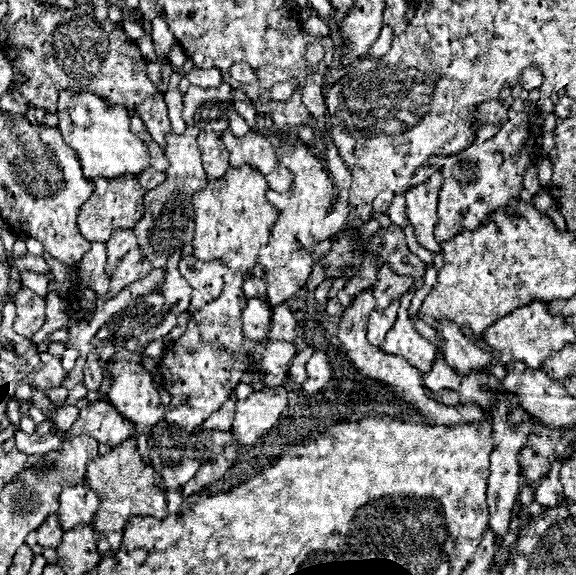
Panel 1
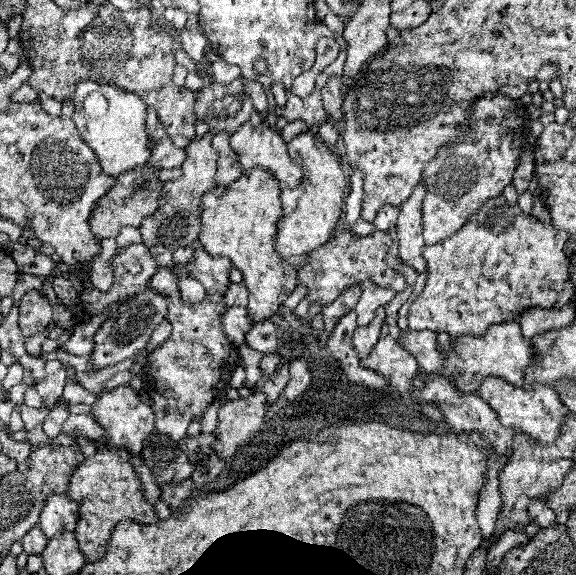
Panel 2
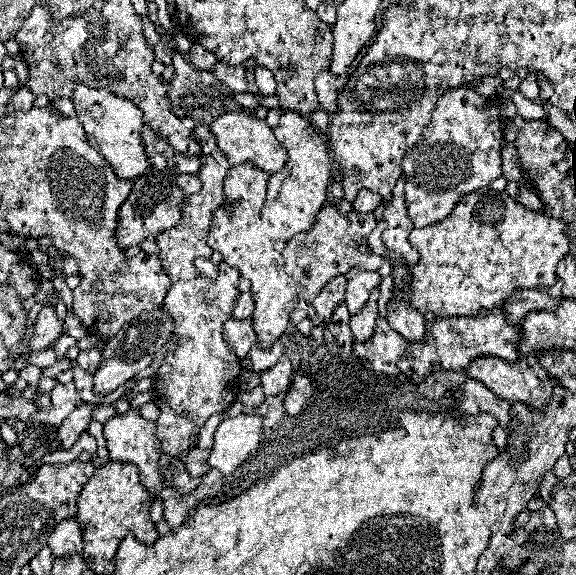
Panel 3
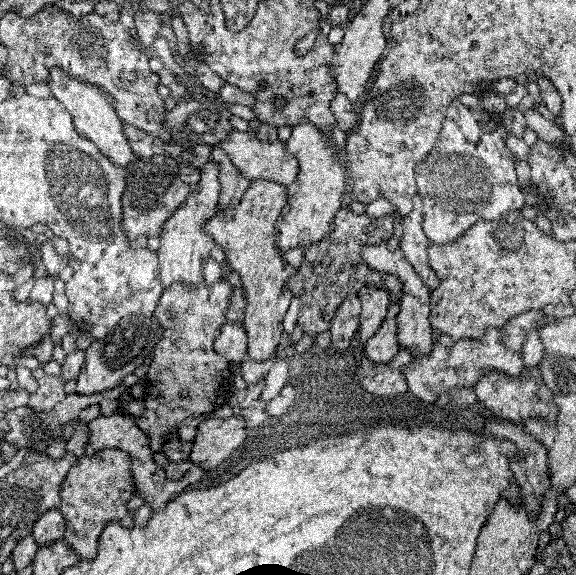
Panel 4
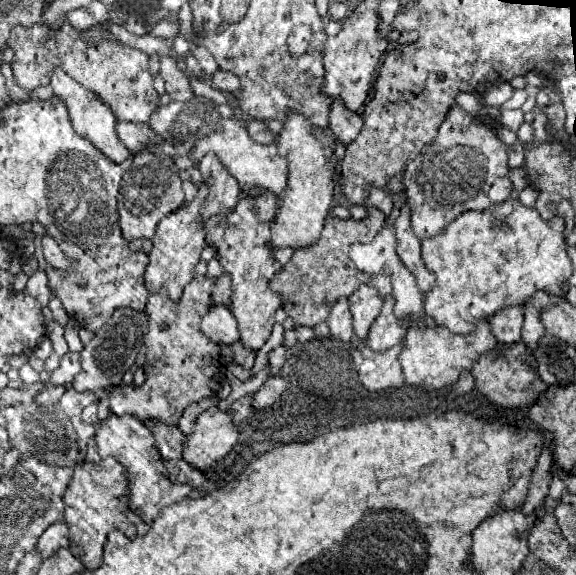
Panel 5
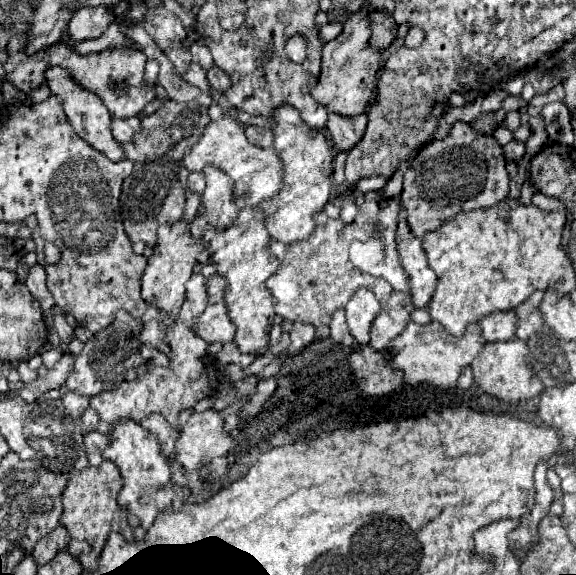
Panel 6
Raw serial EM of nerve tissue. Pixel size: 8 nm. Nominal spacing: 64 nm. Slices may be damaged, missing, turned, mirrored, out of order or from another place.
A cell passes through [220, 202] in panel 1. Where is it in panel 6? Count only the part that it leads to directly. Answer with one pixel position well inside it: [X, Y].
[242, 254]

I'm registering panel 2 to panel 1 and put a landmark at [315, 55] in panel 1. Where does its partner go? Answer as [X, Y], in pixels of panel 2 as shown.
[327, 50]

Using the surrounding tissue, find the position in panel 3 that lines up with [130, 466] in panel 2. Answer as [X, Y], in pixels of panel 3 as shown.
[138, 481]

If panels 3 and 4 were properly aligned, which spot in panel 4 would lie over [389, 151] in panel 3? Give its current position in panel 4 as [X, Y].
[405, 162]

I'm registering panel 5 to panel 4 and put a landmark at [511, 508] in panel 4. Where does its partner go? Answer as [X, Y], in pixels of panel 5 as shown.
[507, 493]

